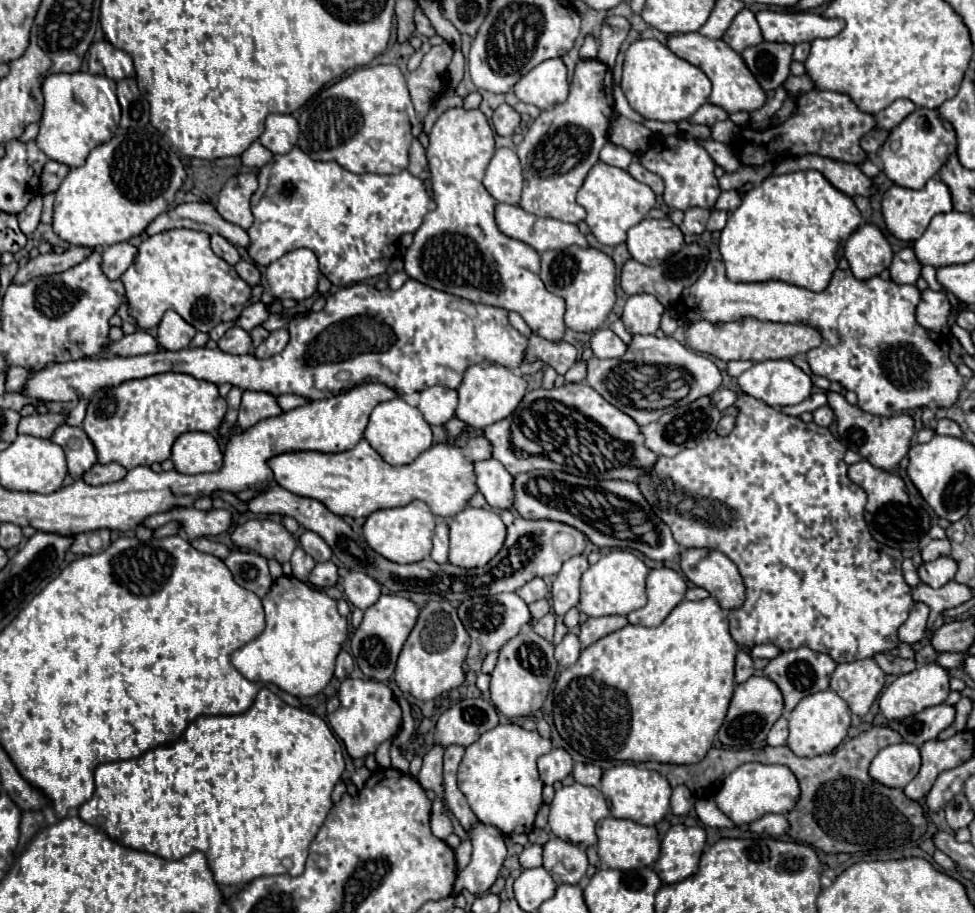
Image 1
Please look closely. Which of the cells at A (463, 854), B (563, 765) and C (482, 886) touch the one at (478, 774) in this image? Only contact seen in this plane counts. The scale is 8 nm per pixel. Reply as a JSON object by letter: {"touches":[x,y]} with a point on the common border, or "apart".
{"A":"apart","B":{"touches":[537,766]},"C":{"touches":[495,827]}}

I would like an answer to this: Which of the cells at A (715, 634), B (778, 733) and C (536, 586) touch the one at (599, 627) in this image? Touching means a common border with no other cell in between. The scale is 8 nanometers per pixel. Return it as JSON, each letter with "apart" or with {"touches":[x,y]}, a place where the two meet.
{"A":{"touches":[604,636]},"B":"apart","C":"apart"}

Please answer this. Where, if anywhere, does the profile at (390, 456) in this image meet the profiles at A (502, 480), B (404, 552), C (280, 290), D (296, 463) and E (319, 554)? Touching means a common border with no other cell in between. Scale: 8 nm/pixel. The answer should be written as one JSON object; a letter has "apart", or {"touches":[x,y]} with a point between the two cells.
{"A":"apart","B":"apart","C":"apart","D":{"touches":[386,461]},"E":"apart"}

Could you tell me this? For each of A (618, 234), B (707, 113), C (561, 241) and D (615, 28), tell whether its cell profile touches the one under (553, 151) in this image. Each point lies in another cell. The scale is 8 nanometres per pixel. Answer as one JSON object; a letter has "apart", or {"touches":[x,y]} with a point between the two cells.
{"A":{"touches":[580,188]},"B":"apart","C":{"touches":[546,216]},"D":{"touches":[604,63]}}

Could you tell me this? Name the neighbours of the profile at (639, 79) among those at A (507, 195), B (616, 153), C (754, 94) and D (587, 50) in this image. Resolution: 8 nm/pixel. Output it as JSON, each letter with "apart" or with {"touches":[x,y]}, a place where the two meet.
{"A":"apart","B":"apart","C":{"touches":[693,65]},"D":"apart"}

